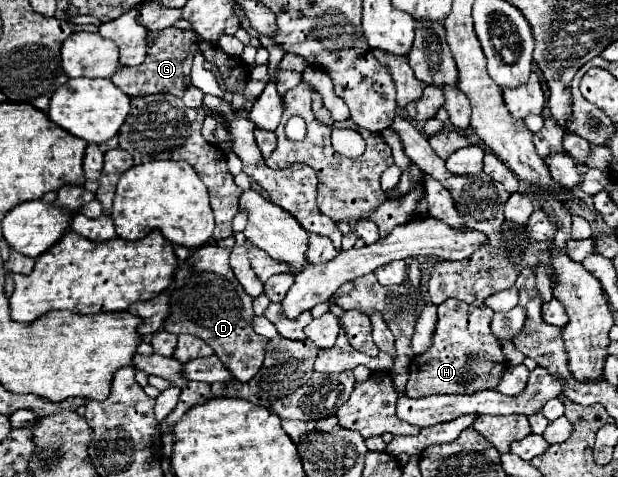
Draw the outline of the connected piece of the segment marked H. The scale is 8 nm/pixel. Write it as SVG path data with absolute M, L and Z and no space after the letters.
M446 299L438 305L438 327L434 331L432 347L412 359L406 395L474 395L484 389L496 389L508 363L504 361L504 355L494 357L496 353L502 353L502 345L490 331L492 315L494 311L490 311L490 307L466 305L460 299Z

